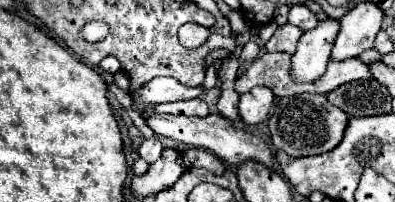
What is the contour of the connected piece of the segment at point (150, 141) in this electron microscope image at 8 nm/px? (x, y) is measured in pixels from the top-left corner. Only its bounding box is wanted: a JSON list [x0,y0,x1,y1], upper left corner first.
[139,137,163,163]

